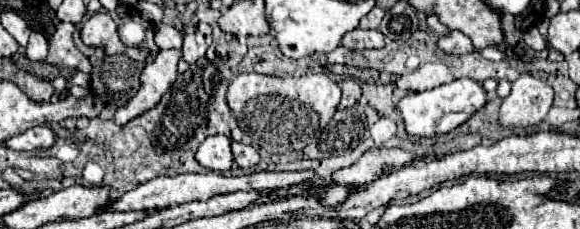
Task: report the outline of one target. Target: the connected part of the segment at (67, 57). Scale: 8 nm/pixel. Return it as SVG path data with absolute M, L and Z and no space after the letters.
M59 22L55 26L55 32L49 38L49 64L59 64L67 68L77 68L83 72L91 72L89 60L75 48L73 44L73 30L75 26L71 22Z

